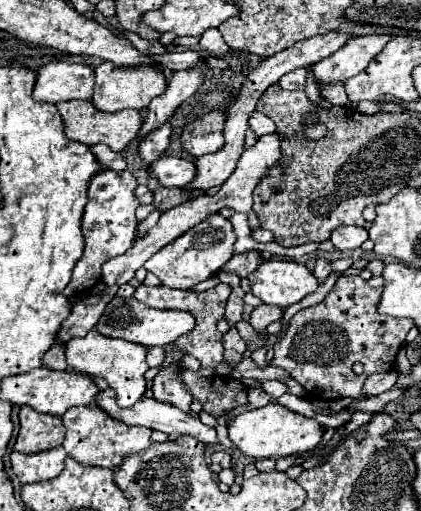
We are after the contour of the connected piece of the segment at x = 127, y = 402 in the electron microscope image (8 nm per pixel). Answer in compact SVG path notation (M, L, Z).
M95 329L89 331L85 337L71 339L71 343L67 343L67 347L65 347L67 365L79 373L103 377L109 383L109 387L115 391L115 395L117 395L115 399L117 399L119 407L131 407L145 393L143 373L149 369L145 363L145 353L147 353L147 347L143 347L139 343L111 339L111 337L99 335L99 331L95 331Z

